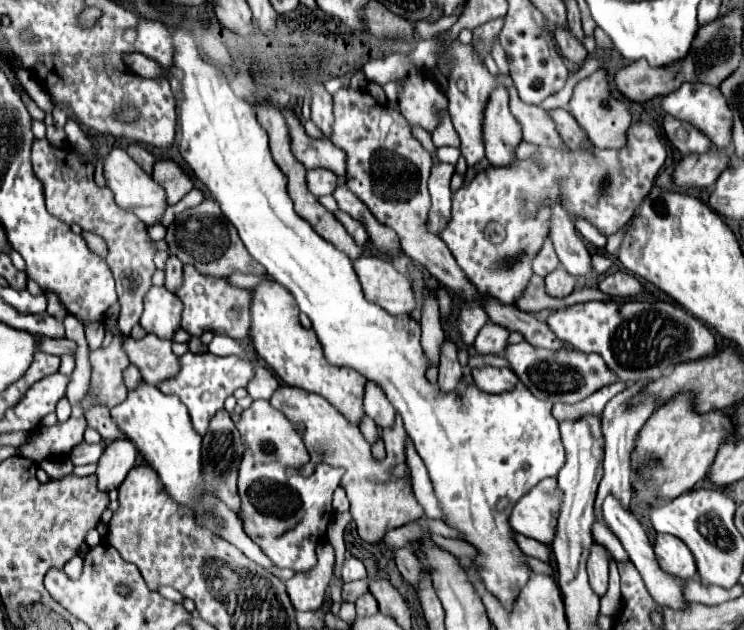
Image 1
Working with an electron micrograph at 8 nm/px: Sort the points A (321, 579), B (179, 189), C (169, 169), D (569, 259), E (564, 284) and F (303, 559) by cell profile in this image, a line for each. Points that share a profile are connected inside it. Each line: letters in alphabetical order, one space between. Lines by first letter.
A
B C
D
E
F

